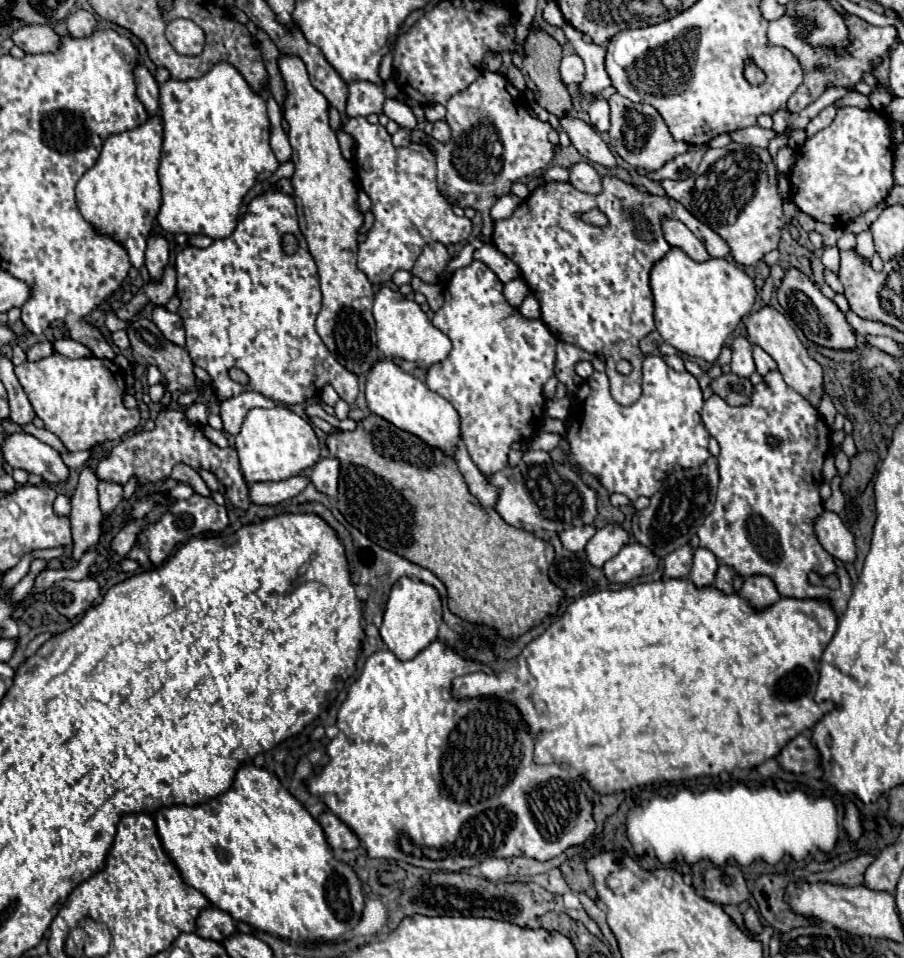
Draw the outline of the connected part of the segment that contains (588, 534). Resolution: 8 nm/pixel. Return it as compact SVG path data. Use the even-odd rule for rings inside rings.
M592 524L588 526L580 526L580 528L572 528L572 530L566 530L566 532L560 532L560 540L562 544L572 550L572 552L580 552L586 548L588 540L596 534L596 528Z

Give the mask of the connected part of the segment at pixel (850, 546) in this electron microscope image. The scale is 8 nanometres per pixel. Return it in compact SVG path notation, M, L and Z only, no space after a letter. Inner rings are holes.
M824 510L822 516L816 520L816 536L822 548L836 560L854 562L856 560L856 544L852 532L844 526L838 514Z

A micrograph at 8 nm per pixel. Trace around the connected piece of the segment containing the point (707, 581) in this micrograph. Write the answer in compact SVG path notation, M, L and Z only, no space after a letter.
M696 548L694 566L690 570L690 580L696 586L710 586L710 584L714 584L716 570L718 570L716 556L706 548Z

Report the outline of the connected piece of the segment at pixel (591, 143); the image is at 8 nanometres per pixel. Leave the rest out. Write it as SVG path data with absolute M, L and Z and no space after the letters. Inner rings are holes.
M568 114L568 116L560 118L560 126L568 132L572 144L576 146L576 150L584 158L588 158L590 162L600 164L608 170L618 168L618 162L616 162L614 154L610 152L610 148L604 144L604 140L588 124L584 124L582 120Z

